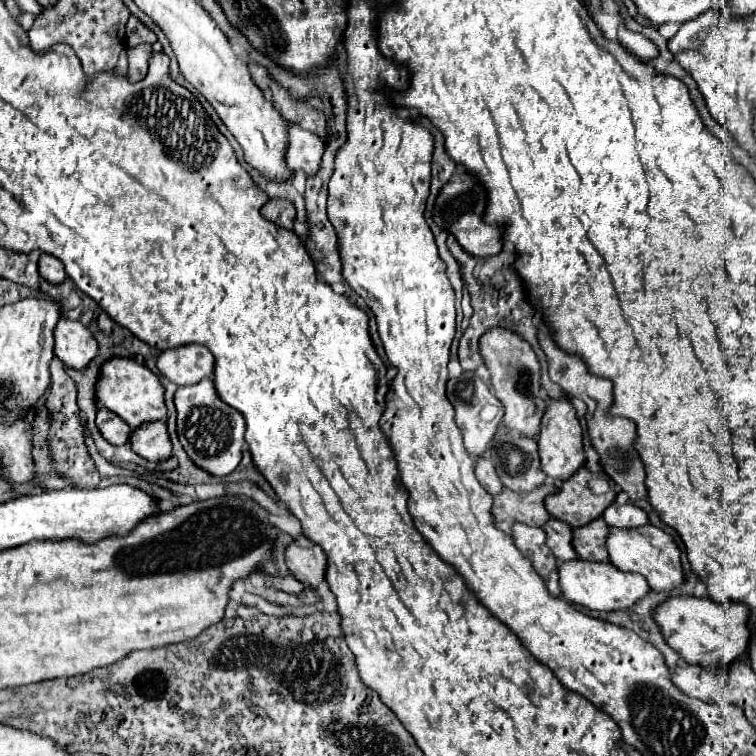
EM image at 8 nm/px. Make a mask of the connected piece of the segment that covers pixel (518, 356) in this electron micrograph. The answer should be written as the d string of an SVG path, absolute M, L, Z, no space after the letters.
M494 327L482 337L480 353L482 353L484 365L492 373L492 379L490 379L492 393L504 403L504 409L506 409L502 425L508 431L516 431L520 437L538 439L540 419L550 401L542 399L542 395L540 395L542 367L536 359L536 353L530 347L530 343L526 339L522 339L520 335L516 335L514 331Z

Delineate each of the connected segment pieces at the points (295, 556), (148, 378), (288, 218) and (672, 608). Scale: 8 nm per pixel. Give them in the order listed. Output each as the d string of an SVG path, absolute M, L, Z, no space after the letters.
M298 537L286 549L286 565L300 583L316 589L326 575L326 553L310 539Z
M114 357L106 361L100 369L100 377L96 383L98 403L116 413L122 421L126 421L132 429L138 429L150 421L164 421L166 419L166 405L164 405L164 387L160 379L146 367L136 363L134 359Z
M273 198L262 207L261 214L264 218L280 225L280 227L284 227L284 229L292 229L296 209L286 199Z
M688 595L670 597L654 611L654 619L660 625L666 643L676 649L688 665L700 665L704 669L728 667L734 661L740 661L748 651L750 609L744 603L732 601L722 605Z

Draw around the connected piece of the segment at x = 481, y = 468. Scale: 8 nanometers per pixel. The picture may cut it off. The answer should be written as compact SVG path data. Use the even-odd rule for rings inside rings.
M478 457L478 459L476 459L476 477L478 477L480 485L482 485L492 497L498 495L498 493L504 489L502 481L498 479L498 475L496 475L496 471L494 471L494 465L492 465L486 457Z

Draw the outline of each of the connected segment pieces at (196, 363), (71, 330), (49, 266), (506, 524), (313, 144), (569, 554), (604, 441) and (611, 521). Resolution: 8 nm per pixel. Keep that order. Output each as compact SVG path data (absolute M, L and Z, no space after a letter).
M202 345L166 349L158 357L160 373L176 385L194 385L214 375L214 357Z
M62 317L56 325L56 357L70 369L86 369L98 355L98 341L80 323Z
M40 255L40 263L38 263L38 269L40 269L40 275L50 281L50 283L62 283L66 279L66 271L64 271L64 265L62 261L58 261L56 257L52 255Z
M542 485L530 493L514 493L510 489L504 489L498 497L494 497L492 505L498 529L510 535L514 523L536 527L544 525L550 519L550 513L544 507L544 497L556 491L556 485Z
M288 123L286 165L290 165L292 171L298 171L302 167L308 175L314 175L318 171L322 153L324 153L324 141L318 135L294 123Z
M550 519L542 529L548 533L548 547L560 563L578 559L578 553L572 547L572 527L568 527L564 521Z
M540 325L538 329L538 343L542 347L542 351L546 353L548 365L550 365L550 379L554 383L558 383L570 397L582 399L588 405L588 415L586 415L586 425L588 425L588 433L592 439L594 449L600 453L600 465L604 469L604 473L624 491L628 493L630 501L640 501L648 497L644 479L644 465L642 459L634 447L634 439L636 439L636 427L634 423L630 423L628 419L622 417L614 417L610 415L610 407L614 403L614 395L612 395L612 381L602 379L598 375L592 375L588 371L588 367L584 365L584 361L578 355L570 355L564 349L560 349L552 335L548 333L548 329L544 325Z
M626 503L626 505L610 505L606 511L604 511L604 521L610 525L610 527L618 527L618 529L638 529L648 521L648 513L642 511L640 507L632 505L632 503Z

